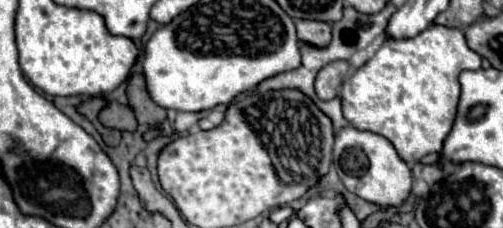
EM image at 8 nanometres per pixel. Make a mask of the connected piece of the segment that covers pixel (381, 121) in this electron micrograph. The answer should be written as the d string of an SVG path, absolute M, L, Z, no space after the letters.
M436 23L410 39L386 39L374 57L342 83L340 99L344 119L360 131L386 137L407 164L418 162L424 155L440 151L440 143L444 143L444 135L448 135L448 127L452 127L452 115L456 115L456 99L460 99L458 75L464 69L480 69L480 61L482 57L466 45L460 29Z

